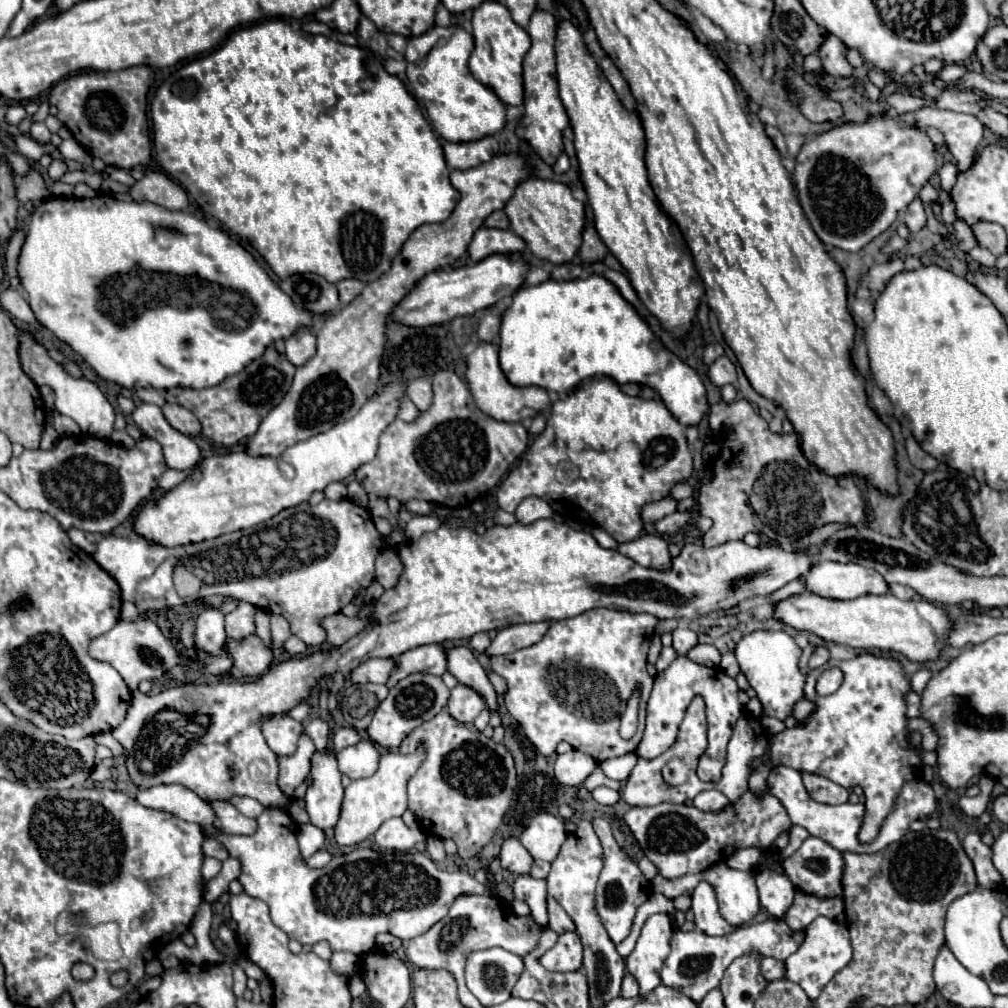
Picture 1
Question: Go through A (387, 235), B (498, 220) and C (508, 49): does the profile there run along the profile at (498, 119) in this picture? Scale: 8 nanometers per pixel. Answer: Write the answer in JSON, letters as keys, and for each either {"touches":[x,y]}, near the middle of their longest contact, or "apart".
{"A":{"touches":[422,109]},"B":"apart","C":{"touches":[478,80]}}

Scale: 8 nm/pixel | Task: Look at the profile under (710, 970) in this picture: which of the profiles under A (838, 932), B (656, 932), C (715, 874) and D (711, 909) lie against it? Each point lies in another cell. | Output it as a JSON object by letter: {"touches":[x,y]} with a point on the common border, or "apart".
{"A":{"touches":[802,940]},"B":{"touches":[666,956]},"C":{"touches":[744,924]},"D":{"touches":[712,934]}}

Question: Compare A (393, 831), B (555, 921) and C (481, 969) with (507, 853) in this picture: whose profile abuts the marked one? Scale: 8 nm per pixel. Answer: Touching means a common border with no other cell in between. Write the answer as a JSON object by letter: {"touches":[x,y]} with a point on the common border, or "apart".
{"A":"apart","B":"apart","C":"apart"}

